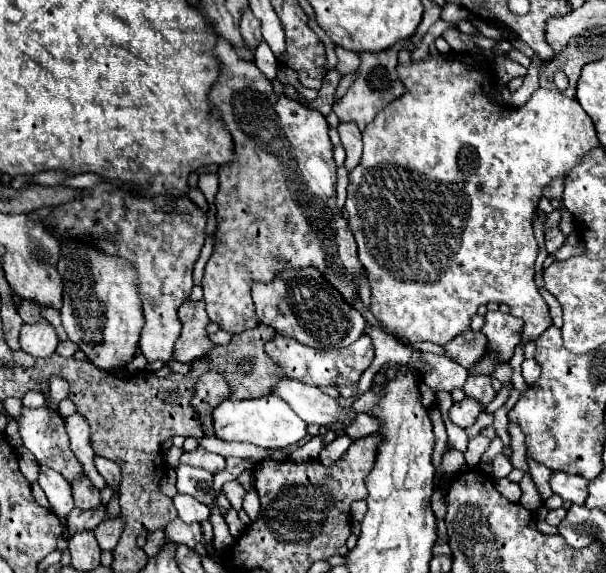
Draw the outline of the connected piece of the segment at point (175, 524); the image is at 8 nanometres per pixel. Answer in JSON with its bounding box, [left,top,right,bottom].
[165,518,201,548]

